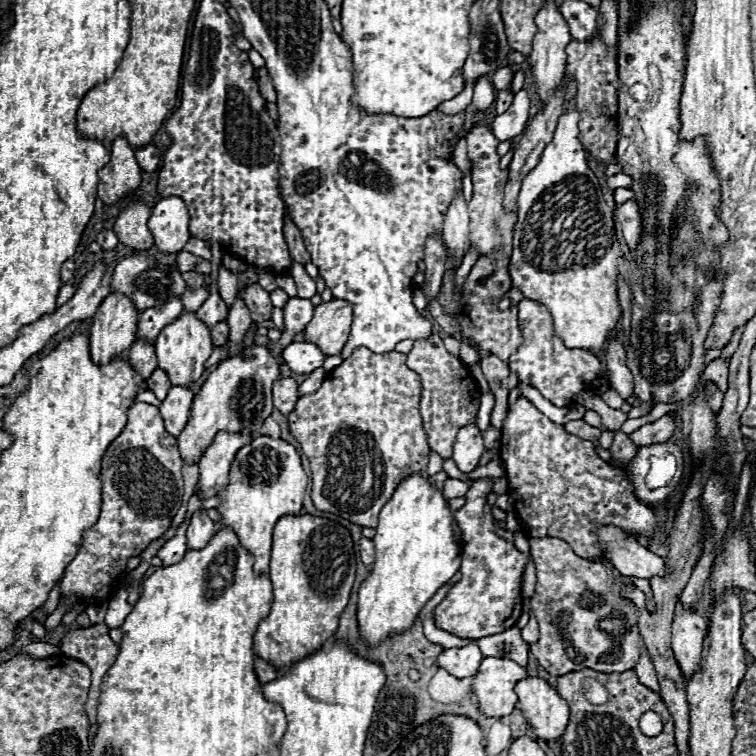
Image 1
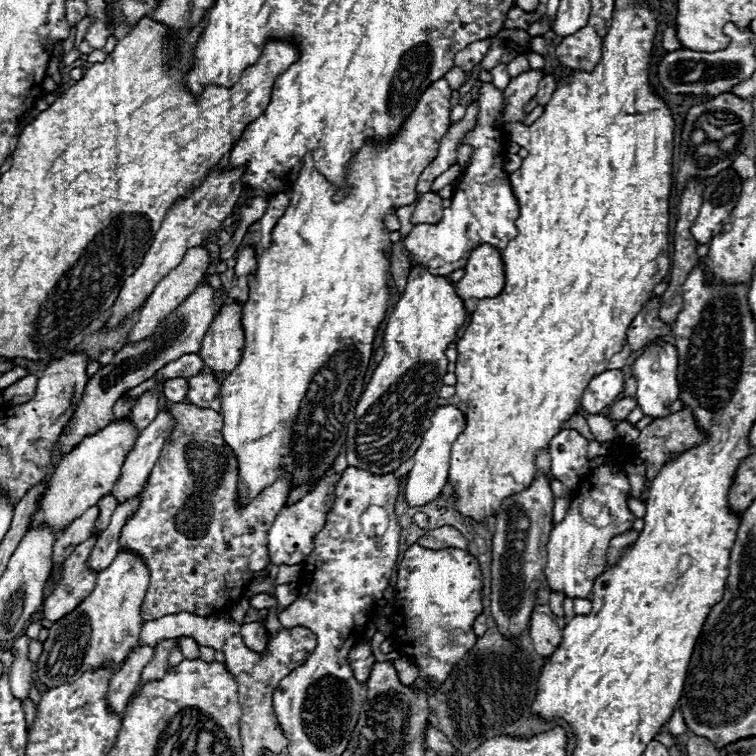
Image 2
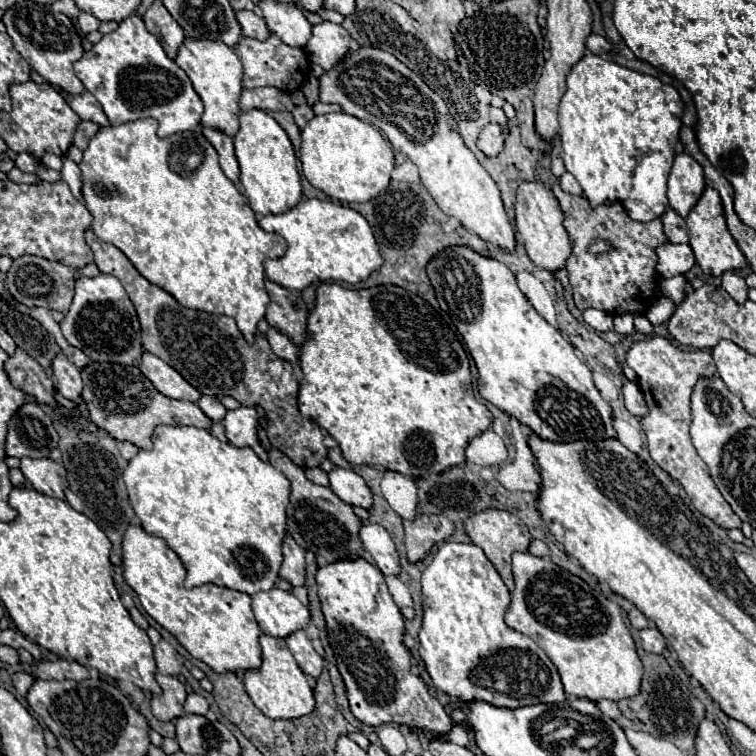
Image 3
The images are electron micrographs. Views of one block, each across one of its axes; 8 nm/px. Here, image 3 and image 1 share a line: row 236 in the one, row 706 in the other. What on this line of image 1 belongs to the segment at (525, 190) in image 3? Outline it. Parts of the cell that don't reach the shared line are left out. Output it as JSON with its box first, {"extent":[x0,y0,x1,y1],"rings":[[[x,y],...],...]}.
{"extent":[516,678,570,740],"rings":[[[524,678],[516,684],[518,706],[540,740],[560,740],[570,720],[566,700],[542,678]]]}

